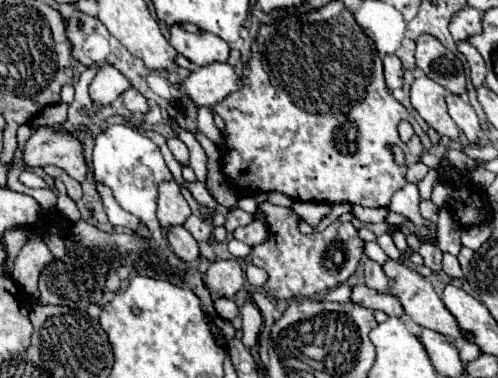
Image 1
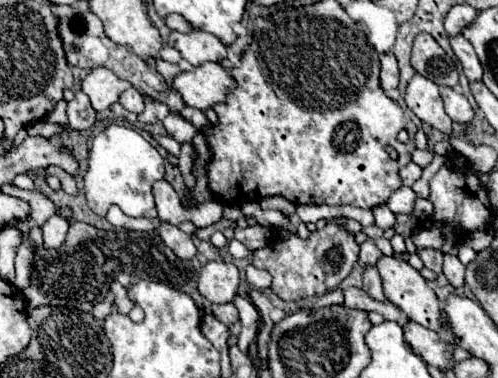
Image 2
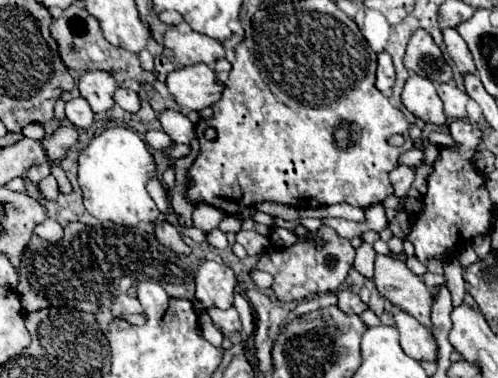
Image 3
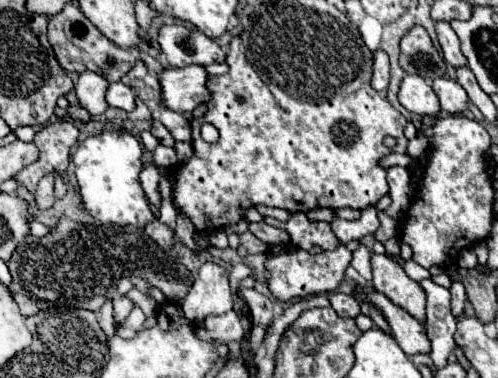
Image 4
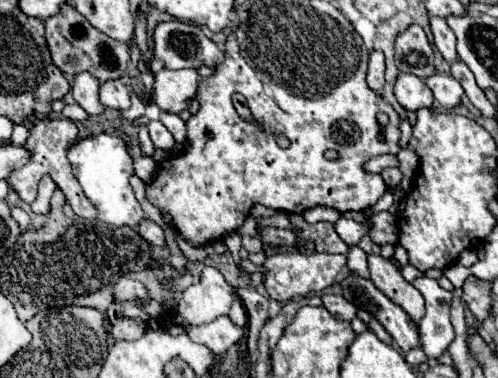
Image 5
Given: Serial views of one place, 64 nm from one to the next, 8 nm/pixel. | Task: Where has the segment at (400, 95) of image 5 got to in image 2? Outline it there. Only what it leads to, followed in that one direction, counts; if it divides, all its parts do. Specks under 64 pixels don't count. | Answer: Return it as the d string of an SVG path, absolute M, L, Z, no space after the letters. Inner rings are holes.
M416 74L406 88L406 104L422 122L444 134L452 134L452 120L444 112L440 86L432 80L424 78L422 74Z

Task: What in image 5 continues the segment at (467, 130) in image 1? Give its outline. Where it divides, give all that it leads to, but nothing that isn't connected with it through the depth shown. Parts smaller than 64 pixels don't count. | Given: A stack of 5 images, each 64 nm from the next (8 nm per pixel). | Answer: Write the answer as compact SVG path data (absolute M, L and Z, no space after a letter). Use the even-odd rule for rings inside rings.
M434 74L426 78L426 86L434 92L434 98L440 108L452 110L460 106L460 98L464 96L464 90L456 78L450 74Z

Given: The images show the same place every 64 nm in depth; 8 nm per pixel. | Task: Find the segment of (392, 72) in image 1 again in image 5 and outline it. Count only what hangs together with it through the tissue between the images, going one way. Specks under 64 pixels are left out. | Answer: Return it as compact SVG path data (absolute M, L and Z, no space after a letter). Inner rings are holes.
M374 50L370 54L370 64L368 64L368 86L380 94L384 88L384 72L386 72L386 64L384 64L384 54Z

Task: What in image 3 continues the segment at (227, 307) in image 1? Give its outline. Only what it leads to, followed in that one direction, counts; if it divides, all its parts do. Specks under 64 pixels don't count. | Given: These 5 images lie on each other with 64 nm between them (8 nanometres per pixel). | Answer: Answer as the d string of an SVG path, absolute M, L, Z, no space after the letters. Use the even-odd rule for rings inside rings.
M234 306L226 308L226 310L220 310L220 308L208 308L208 314L212 318L212 322L228 336L236 330L242 330L240 326L240 320L238 320L238 312Z

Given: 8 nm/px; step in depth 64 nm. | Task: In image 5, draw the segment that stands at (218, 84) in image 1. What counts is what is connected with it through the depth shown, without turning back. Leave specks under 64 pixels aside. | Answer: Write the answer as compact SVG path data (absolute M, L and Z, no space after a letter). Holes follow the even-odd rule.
M196 68L186 70L160 70L154 74L154 102L166 112L182 112L190 108L190 102L198 90L200 74Z

